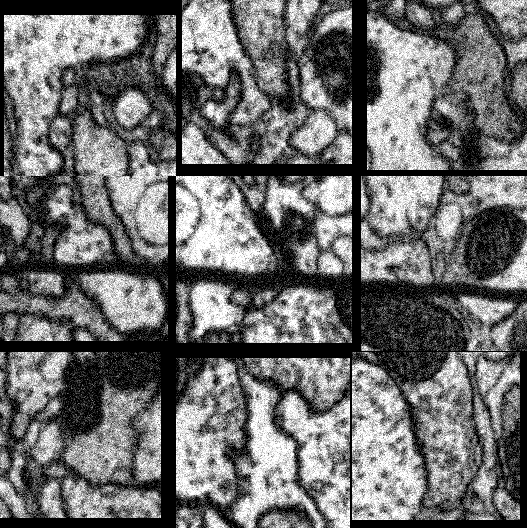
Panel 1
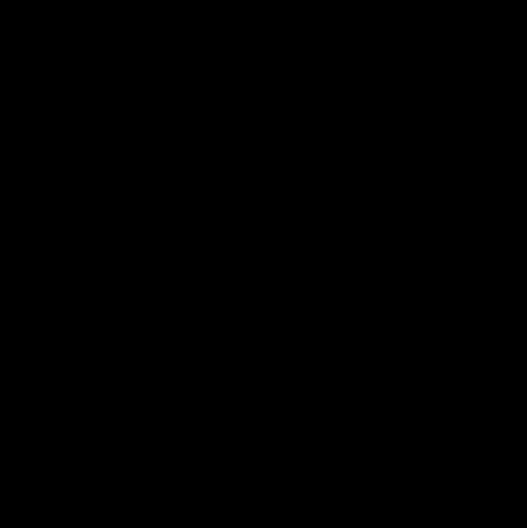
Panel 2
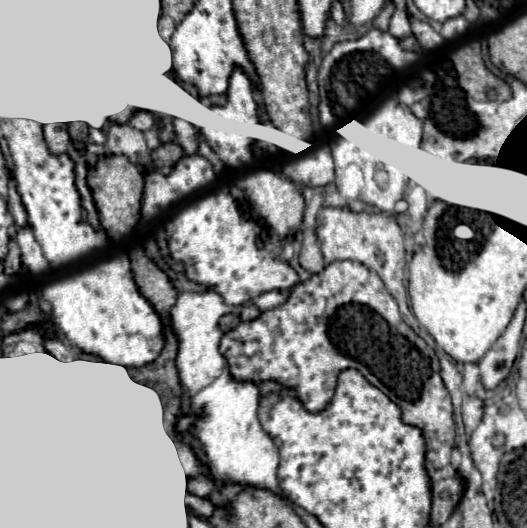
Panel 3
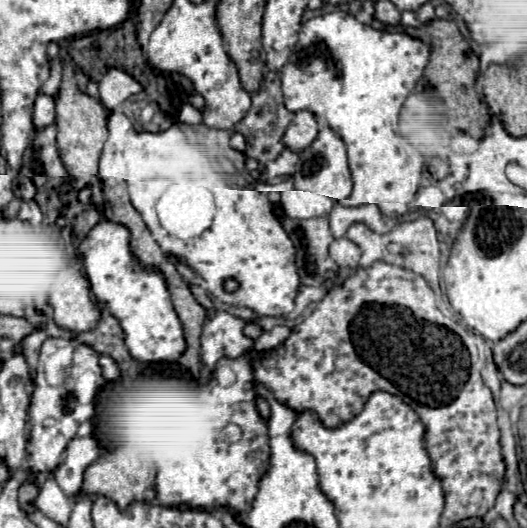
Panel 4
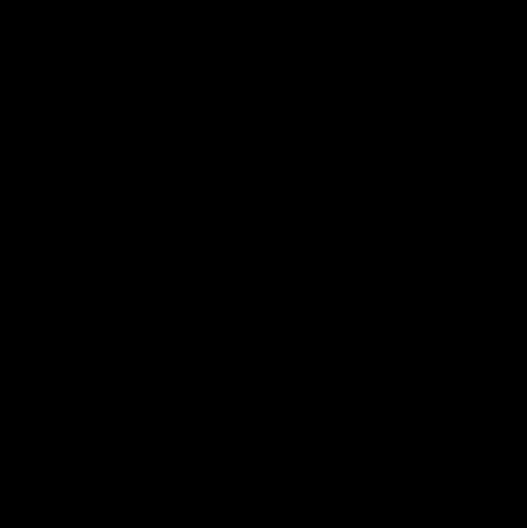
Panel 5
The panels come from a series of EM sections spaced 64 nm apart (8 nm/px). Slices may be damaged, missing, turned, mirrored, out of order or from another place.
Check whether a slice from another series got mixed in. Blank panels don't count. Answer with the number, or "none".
none

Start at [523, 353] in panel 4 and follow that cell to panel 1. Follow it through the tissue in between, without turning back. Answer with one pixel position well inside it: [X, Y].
[518, 338]

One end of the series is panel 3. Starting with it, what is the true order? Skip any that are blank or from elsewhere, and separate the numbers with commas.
3, 1, 4

